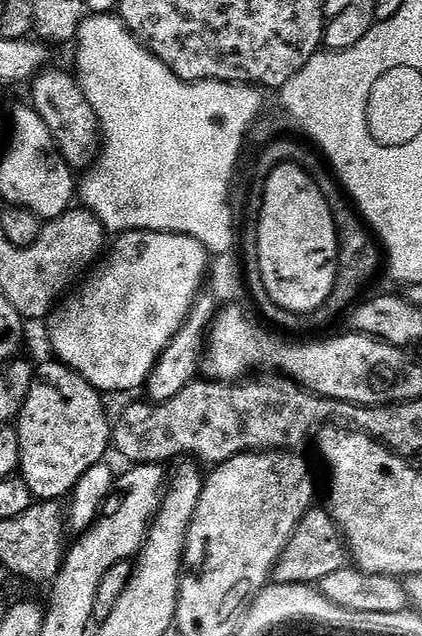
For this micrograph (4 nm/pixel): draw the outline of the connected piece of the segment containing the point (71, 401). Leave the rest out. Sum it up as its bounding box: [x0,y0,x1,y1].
[17,362,113,502]

